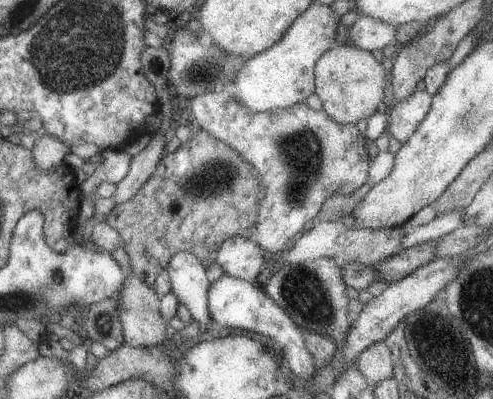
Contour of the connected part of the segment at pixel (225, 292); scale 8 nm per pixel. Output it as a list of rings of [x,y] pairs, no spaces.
[[[222,274],[208,286],[206,300],[208,314],[213,323],[222,328],[234,328],[238,332],[246,330],[276,340],[273,347],[281,354],[282,362],[288,366],[293,378],[308,380],[314,376],[316,368],[312,364],[310,352],[304,346],[304,333],[264,290],[256,288],[251,282]]]

